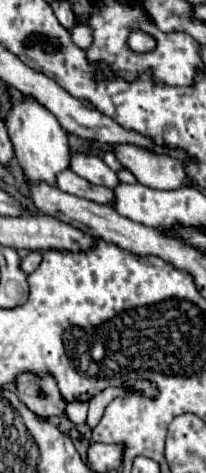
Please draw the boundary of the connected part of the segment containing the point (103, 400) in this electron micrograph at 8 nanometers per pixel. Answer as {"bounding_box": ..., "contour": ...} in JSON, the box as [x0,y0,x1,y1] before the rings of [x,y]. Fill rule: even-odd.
{"bounding_box":[87,387,125,429],"contour":[[[109,387],[109,389],[103,389],[101,393],[97,393],[91,401],[89,401],[89,417],[87,417],[87,425],[93,429],[101,417],[103,417],[103,411],[105,407],[119,395],[123,395],[125,389],[123,387]]]}

